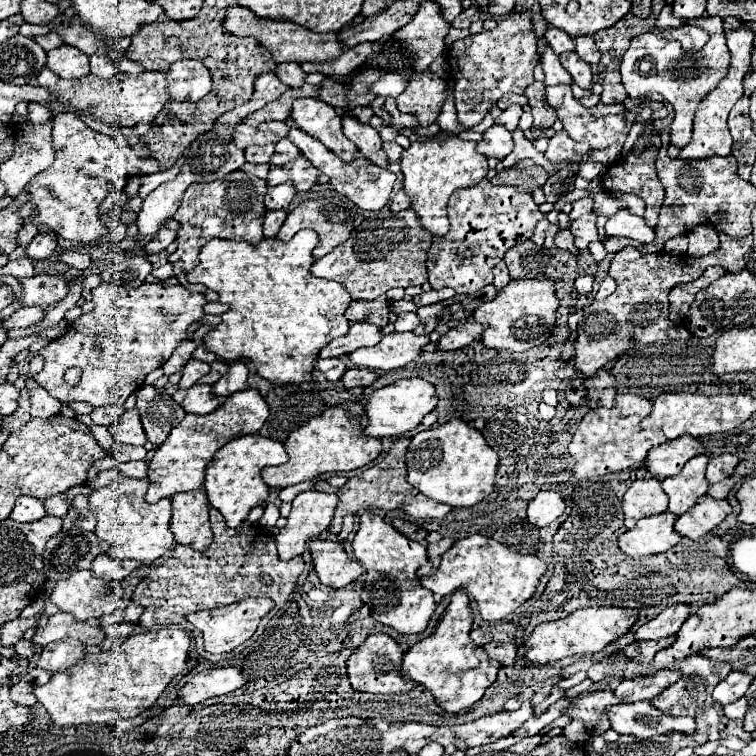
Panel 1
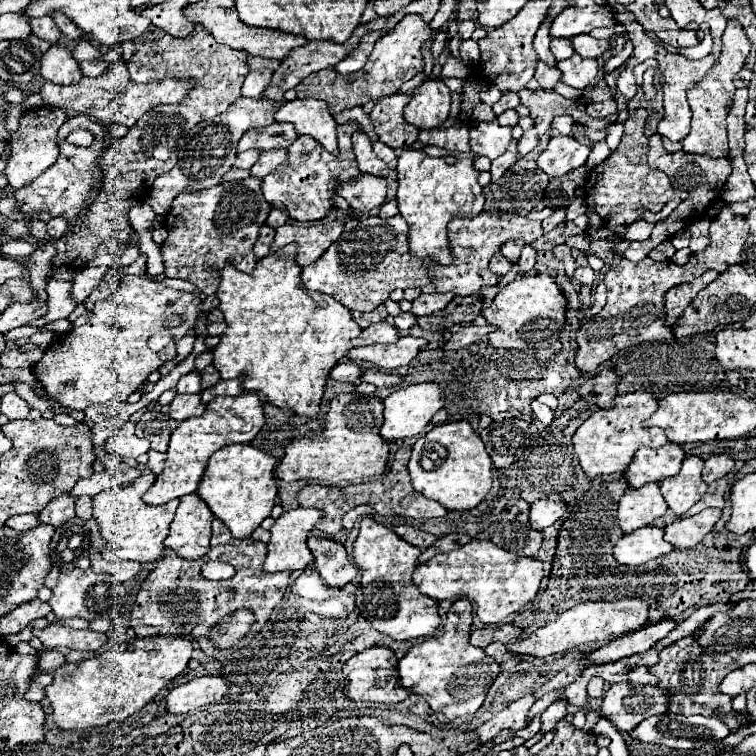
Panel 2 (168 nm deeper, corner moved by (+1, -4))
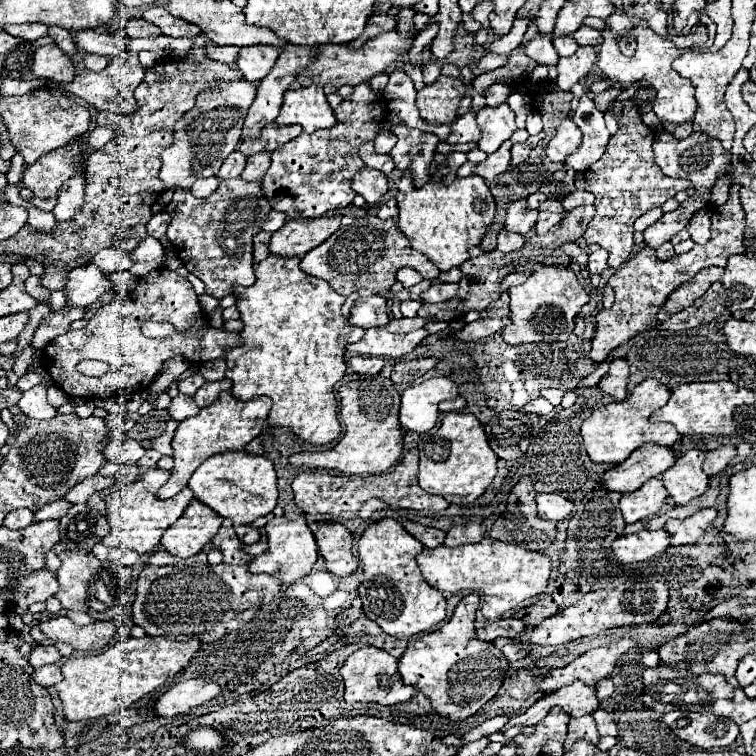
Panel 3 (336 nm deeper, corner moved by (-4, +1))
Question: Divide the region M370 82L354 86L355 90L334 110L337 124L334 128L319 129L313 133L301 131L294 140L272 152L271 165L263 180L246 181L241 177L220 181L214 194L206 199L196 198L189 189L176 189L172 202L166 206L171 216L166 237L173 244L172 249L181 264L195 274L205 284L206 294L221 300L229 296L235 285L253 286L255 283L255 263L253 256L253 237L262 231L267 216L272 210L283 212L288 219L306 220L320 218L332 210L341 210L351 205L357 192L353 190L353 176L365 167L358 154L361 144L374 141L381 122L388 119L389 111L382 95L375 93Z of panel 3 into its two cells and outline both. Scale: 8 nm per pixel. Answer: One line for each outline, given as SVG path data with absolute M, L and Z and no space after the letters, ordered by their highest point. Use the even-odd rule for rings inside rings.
M363 82L354 86L349 98L342 99L342 104L334 110L337 119L334 128L313 133L301 131L297 138L272 152L269 170L260 181L272 210L285 213L288 219L306 220L352 204L357 196L352 187L353 176L365 167L358 150L362 143L374 141L379 125L389 115L384 97L371 87L370 82Z
M241 177L220 181L214 194L206 199L196 198L189 189L176 189L172 202L166 206L166 212L171 216L166 237L173 244L172 249L181 264L195 274L205 284L206 294L221 300L229 296L235 285L253 286L255 283L255 263L253 256L253 237L262 231L265 220L272 208L266 198L260 181L246 181Z

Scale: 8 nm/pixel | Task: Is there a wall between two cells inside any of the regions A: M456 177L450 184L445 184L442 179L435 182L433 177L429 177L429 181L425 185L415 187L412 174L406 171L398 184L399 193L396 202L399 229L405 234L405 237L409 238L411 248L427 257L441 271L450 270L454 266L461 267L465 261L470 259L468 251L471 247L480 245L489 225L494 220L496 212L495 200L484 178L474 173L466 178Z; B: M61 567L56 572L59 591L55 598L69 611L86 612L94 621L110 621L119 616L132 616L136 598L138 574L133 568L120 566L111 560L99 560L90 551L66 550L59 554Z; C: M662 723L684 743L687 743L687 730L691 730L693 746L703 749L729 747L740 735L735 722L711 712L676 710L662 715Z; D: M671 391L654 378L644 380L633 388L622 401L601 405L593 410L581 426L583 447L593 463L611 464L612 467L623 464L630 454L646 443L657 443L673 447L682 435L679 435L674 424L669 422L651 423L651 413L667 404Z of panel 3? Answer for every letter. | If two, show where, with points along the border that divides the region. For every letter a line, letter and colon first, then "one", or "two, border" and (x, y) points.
A: one
B: one
C: one
D: one

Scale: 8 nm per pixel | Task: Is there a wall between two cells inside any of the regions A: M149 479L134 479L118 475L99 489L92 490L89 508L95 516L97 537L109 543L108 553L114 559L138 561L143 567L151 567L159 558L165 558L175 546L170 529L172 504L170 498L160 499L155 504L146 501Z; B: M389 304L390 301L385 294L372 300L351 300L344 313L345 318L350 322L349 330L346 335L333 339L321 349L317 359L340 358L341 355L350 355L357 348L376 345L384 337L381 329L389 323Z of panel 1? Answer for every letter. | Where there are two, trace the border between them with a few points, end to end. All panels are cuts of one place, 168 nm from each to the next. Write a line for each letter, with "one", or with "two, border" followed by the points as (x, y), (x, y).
A: one
B: two, border (350, 324), (353, 321), (369, 322), (380, 330)

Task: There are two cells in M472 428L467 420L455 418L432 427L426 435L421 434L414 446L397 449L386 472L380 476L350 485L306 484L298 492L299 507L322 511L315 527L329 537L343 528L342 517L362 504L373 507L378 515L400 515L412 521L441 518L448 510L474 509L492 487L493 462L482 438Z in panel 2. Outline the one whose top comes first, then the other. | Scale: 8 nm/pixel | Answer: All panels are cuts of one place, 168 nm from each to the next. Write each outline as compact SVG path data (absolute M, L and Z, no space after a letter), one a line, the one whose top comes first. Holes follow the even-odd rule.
M450 419L443 425L432 427L426 435L421 434L411 448L408 469L415 491L433 499L452 511L474 509L492 487L493 462L489 453L471 424L466 420Z
M404 446L397 449L396 454L390 462L386 472L380 476L369 478L365 481L354 481L348 485L329 485L314 482L306 484L300 492L298 492L299 507L313 508L322 511L322 518L316 523L316 528L325 533L325 535L334 535L343 528L342 517L344 517L350 509L354 509L357 505L370 505L375 509L375 513L383 516L400 515L407 519L416 521L427 521L431 519L441 518L448 513L448 509L442 507L440 503L433 499L428 499L424 495L415 491L412 486L408 469L408 462L411 457L411 448Z

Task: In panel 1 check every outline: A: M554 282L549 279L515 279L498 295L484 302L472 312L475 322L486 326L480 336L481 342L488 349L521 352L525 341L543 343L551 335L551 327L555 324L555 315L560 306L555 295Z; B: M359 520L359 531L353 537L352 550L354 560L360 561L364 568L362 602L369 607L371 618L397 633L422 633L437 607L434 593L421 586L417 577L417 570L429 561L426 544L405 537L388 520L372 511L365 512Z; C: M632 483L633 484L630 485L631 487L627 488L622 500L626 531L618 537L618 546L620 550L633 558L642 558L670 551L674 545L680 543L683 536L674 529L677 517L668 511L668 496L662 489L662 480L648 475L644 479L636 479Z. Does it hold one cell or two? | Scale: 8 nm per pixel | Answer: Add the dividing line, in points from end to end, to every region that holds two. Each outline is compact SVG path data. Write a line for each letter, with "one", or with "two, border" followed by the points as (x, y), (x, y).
A: one
B: one
C: two, border (667, 510), (640, 518), (626, 530)

